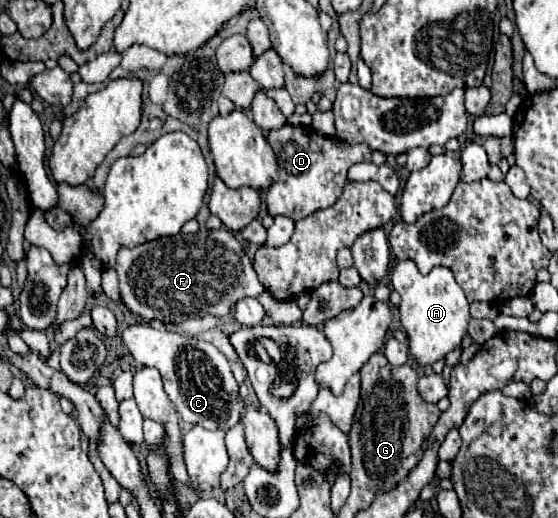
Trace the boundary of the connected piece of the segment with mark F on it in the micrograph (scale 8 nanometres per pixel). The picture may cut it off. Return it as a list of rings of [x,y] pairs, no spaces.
[[[226,227],[220,229],[200,229],[198,233],[178,233],[170,237],[160,237],[154,241],[146,241],[132,249],[120,247],[116,257],[116,273],[120,299],[128,307],[130,313],[138,315],[142,321],[158,319],[162,323],[178,325],[188,317],[204,317],[210,313],[212,317],[224,317],[232,311],[232,307],[244,297],[258,297],[266,287],[258,281],[258,275],[252,267],[250,257],[244,253],[240,241]]]

